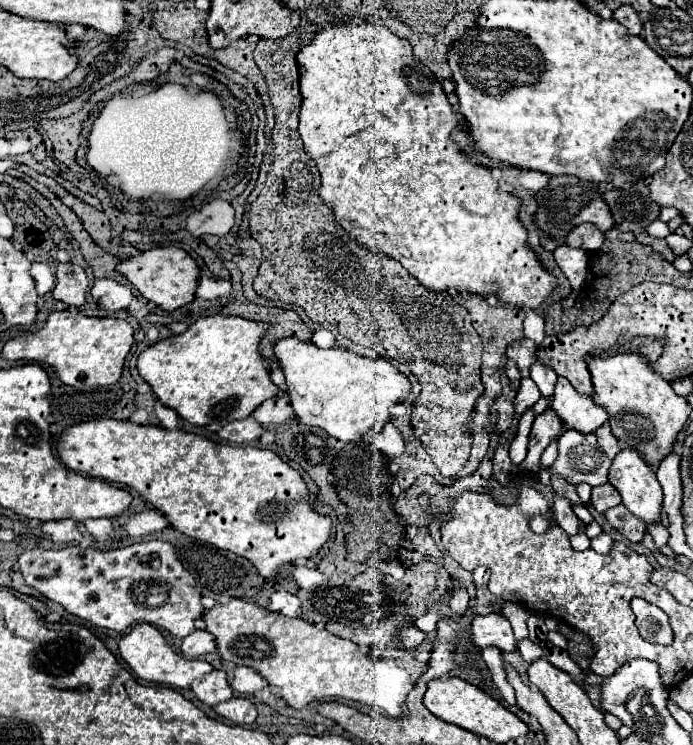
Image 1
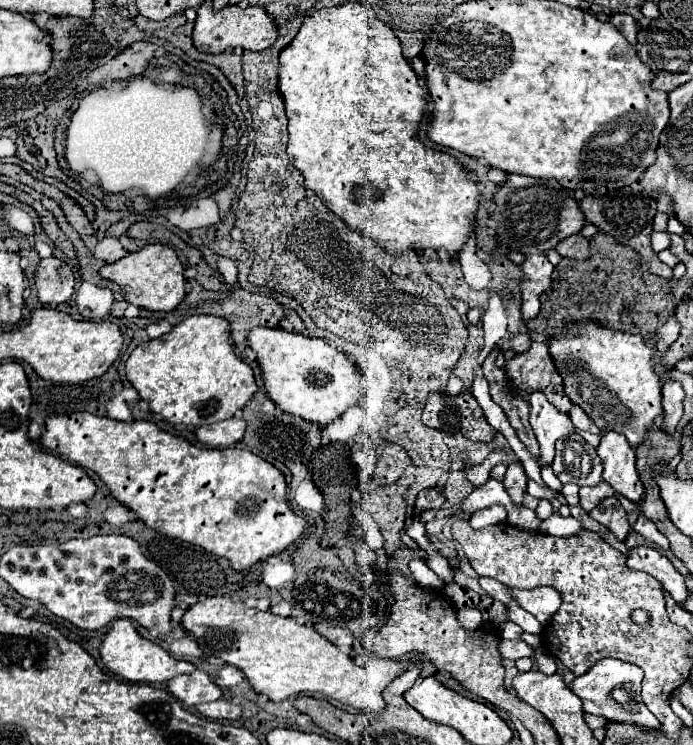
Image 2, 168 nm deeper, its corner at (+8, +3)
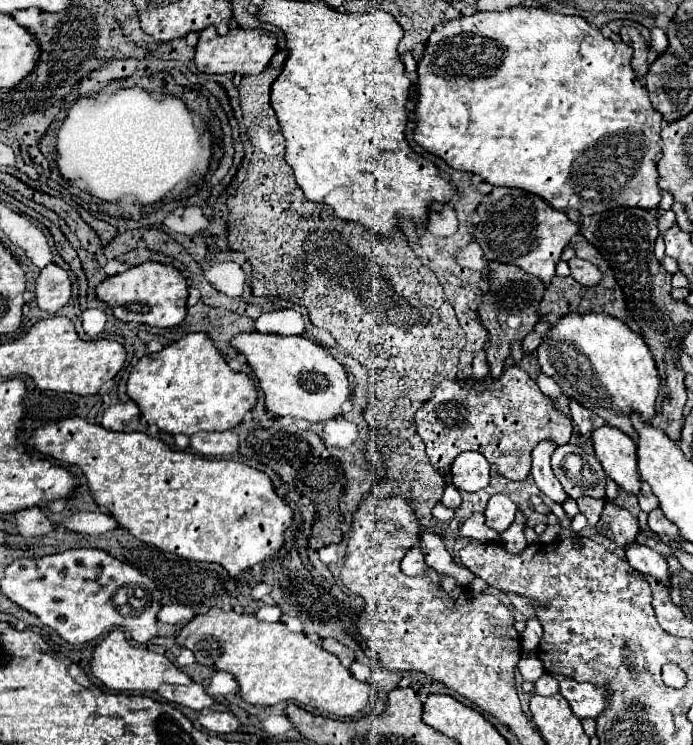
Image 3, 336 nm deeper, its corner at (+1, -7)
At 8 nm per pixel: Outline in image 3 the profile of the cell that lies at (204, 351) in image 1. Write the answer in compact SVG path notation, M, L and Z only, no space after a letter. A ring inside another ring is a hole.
M187 334L185 338L165 346L157 354L143 356L137 366L131 370L127 380L127 394L141 408L141 416L149 424L157 424L159 430L169 434L187 434L193 436L197 432L223 432L233 430L247 412L257 404L257 388L255 382L245 372L235 372L229 368L227 360L211 346L211 338L207 334Z

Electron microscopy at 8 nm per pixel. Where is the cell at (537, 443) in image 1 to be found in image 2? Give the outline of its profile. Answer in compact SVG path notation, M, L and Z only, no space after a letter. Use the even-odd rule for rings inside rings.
M514 462L508 466L508 472L504 476L504 488L508 492L508 496L512 498L512 502L516 506L522 504L522 496L526 492L526 482L528 482L528 476L524 472L524 466L520 462Z

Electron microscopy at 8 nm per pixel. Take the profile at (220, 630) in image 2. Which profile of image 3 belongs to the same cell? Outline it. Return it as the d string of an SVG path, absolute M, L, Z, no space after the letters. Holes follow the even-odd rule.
M209 608L209 612L195 616L183 626L177 634L177 644L189 648L199 664L231 672L239 682L243 700L255 706L295 700L339 718L355 718L369 708L371 696L377 694L375 686L359 682L337 656L313 644L305 634L291 632L281 622L261 622L253 614Z

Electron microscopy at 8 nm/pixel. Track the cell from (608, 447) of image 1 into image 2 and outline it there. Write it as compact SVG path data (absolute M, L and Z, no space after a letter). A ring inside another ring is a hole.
M572 406L572 410L570 410L570 420L572 420L572 424L576 426L576 428L580 428L580 430L588 430L588 432L594 432L594 434L600 434L600 428L588 418L588 414L580 408L580 406Z

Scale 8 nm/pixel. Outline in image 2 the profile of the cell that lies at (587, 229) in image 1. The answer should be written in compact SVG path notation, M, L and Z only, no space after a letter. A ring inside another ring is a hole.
M572 234L568 238L564 238L558 246L556 246L558 254L562 258L570 258L570 260L588 260L590 258L590 248L588 248L588 240L580 234Z

